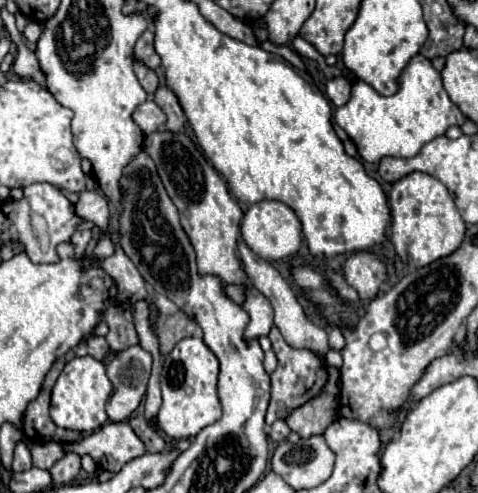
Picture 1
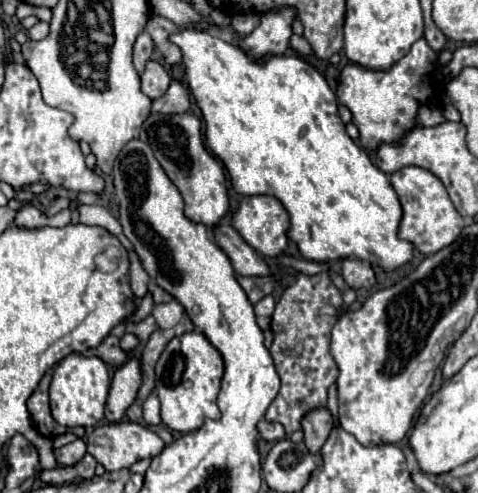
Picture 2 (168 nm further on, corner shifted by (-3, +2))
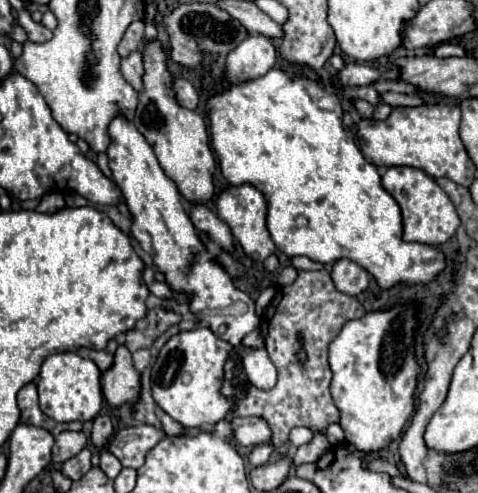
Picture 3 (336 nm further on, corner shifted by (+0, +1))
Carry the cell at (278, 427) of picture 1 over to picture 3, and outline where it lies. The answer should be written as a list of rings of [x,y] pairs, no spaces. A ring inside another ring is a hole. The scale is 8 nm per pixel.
[[[232,417],[230,425],[234,427],[234,441],[240,445],[260,445],[270,441],[270,427],[264,419]]]

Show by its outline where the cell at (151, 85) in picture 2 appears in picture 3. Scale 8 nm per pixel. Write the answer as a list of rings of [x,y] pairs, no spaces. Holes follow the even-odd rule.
[[[132,51],[128,57],[124,57],[120,61],[120,71],[124,75],[124,79],[136,89],[142,89],[142,75],[144,75],[144,67],[142,67],[142,55],[140,51]]]

